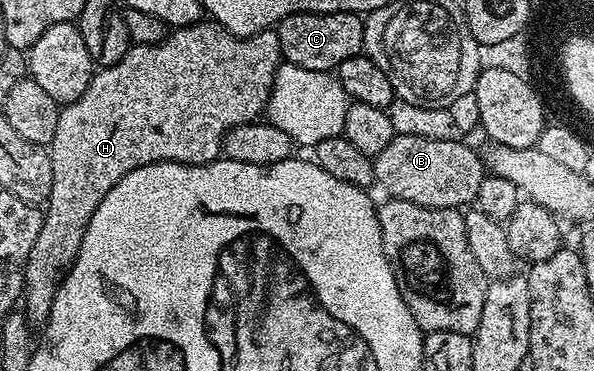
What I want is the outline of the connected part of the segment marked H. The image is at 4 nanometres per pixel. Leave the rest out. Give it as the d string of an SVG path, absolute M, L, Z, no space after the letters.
M204 21L202 23L194 23L188 27L174 28L165 39L157 44L136 43L125 53L125 57L121 57L121 61L117 61L112 67L96 70L92 74L85 93L81 93L81 97L77 97L72 103L66 104L60 110L57 117L57 133L53 133L53 141L49 144L49 154L51 164L53 165L53 189L51 190L51 196L47 198L45 204L43 228L33 243L33 249L29 252L28 263L24 269L24 288L21 303L25 308L28 324L46 324L47 319L51 316L55 294L63 286L63 280L66 279L71 272L71 267L77 261L79 250L81 249L81 241L85 237L85 229L89 225L93 213L97 213L97 205L101 205L105 193L109 193L109 189L113 189L113 185L117 185L117 181L121 181L121 177L125 177L129 173L133 173L133 169L141 169L145 165L153 165L154 163L211 163L214 159L220 158L223 150L223 141L232 129L237 125L254 123L266 112L275 74L279 64L282 62L284 62L284 58L281 53L281 41L279 40L278 30L268 29L259 31L256 35L241 37L240 35L229 33L214 21Z

